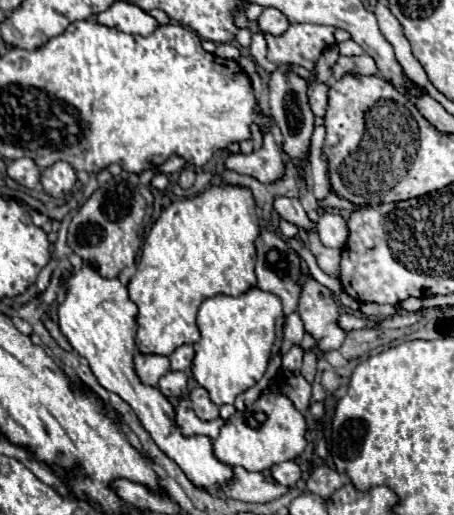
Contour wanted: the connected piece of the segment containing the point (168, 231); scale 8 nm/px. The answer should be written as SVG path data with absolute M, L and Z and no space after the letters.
M220 184L210 186L202 194L190 200L172 202L160 218L154 222L148 238L142 246L142 256L136 276L128 284L130 300L138 306L138 334L136 346L142 354L162 354L170 356L182 344L196 344L200 340L200 330L196 324L196 312L208 296L220 292L228 296L240 296L256 286L256 238L262 226L256 214L256 204L250 188Z

